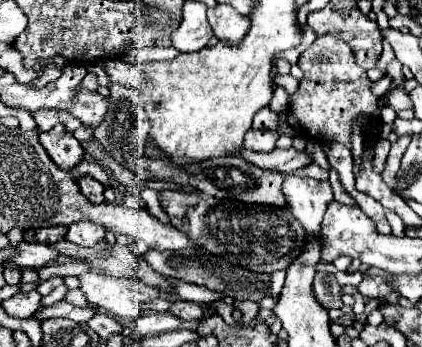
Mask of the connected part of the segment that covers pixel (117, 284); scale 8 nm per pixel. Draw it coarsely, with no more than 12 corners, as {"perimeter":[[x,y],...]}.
{"perimeter":[[78,276],[92,306],[120,318],[138,318],[160,290],[140,280]]}

